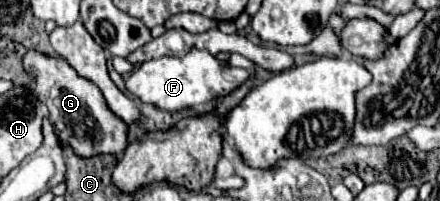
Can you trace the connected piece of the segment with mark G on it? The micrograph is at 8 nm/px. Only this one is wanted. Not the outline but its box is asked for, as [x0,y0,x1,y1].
[23,51,127,157]

